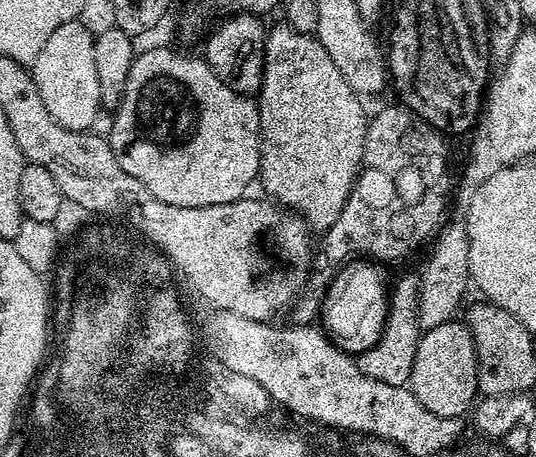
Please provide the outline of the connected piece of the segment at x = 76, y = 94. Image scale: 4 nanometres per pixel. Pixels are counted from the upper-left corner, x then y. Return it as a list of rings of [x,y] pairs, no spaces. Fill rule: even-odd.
[[[80,19],[63,22],[63,26],[47,38],[43,50],[39,50],[39,58],[31,65],[33,81],[43,102],[47,102],[47,110],[51,110],[51,118],[72,132],[90,131],[97,115],[103,111],[99,70],[95,70],[95,32],[81,23]]]

